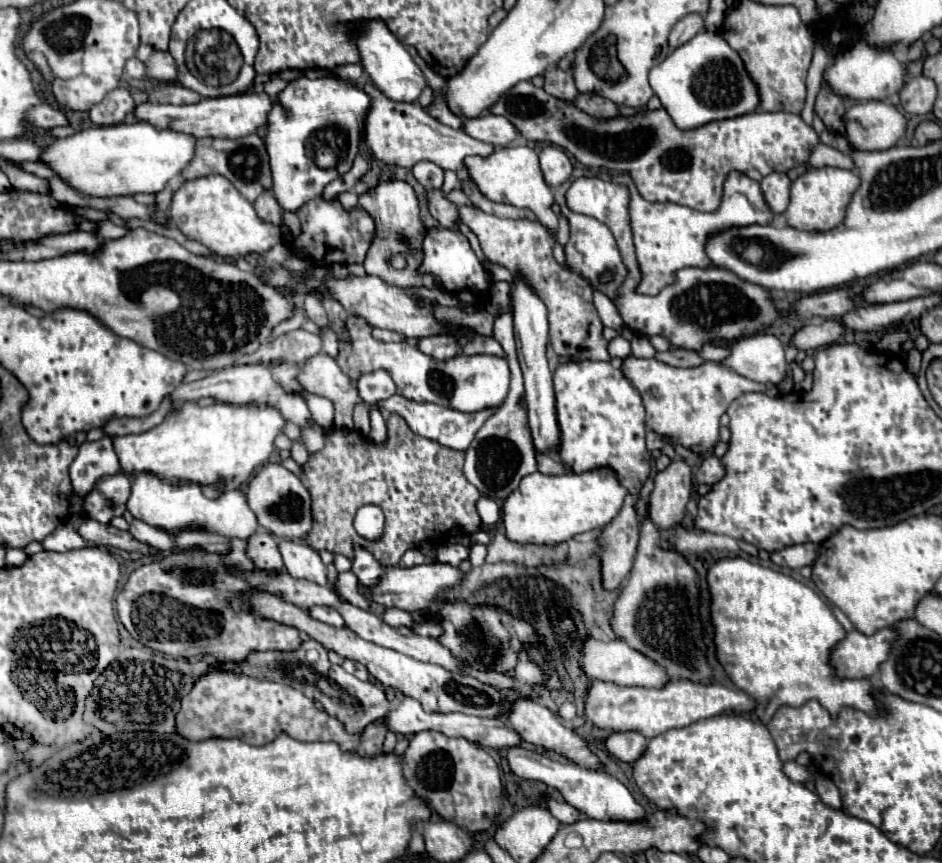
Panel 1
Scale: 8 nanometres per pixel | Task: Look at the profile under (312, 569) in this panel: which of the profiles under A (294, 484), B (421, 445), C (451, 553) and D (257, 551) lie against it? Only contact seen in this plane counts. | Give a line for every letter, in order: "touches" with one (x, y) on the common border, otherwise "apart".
A: touches (290, 539)
B: touches (310, 545)
C: apart
D: touches (281, 555)

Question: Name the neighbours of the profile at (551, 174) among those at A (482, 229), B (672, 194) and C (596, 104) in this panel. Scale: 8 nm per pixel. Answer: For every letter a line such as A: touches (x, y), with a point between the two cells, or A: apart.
A: apart
B: touches (559, 147)
C: apart

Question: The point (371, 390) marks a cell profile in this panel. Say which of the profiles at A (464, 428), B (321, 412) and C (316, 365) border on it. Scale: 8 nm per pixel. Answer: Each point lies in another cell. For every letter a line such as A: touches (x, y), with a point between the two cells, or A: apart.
A: touches (386, 397)
B: apart
C: touches (359, 392)

